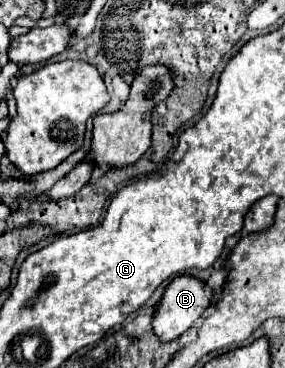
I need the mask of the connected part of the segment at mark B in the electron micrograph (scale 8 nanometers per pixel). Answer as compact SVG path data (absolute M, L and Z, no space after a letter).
M187 275L171 279L171 283L165 287L165 293L163 293L155 313L153 313L153 321L151 321L153 333L163 343L179 339L185 331L191 329L191 325L207 311L207 307L211 303L213 303L213 289L209 289L203 281L187 277Z

